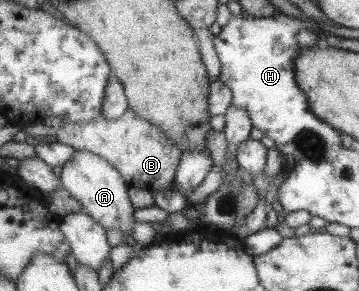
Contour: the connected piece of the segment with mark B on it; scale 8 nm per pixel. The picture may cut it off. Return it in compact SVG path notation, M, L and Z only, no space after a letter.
M131 110L125 111L119 119L107 119L101 115L93 119L91 123L67 123L63 120L59 127L48 127L43 123L36 123L23 128L21 130L32 137L55 136L58 142L69 145L75 150L89 151L93 155L99 155L101 159L109 161L115 167L129 186L150 192L167 190L166 187L175 177L182 155L177 145L165 137L161 128L141 119Z

